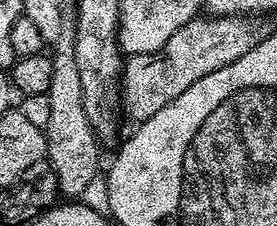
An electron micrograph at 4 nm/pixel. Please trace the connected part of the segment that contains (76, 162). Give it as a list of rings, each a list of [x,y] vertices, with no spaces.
[[[65,23],[59,29],[57,39],[53,43],[55,53],[50,54],[53,63],[53,83],[49,83],[47,98],[49,99],[49,123],[47,134],[46,160],[50,161],[57,175],[60,194],[67,199],[82,198],[85,187],[89,186],[99,170],[99,148],[95,132],[91,130],[89,119],[83,106],[81,91],[81,75],[77,71],[77,55],[75,54],[75,27]]]

